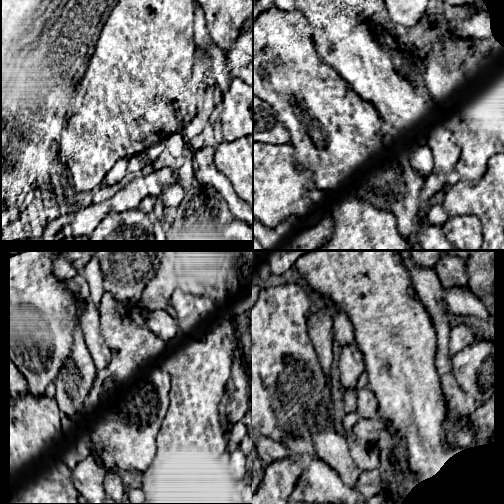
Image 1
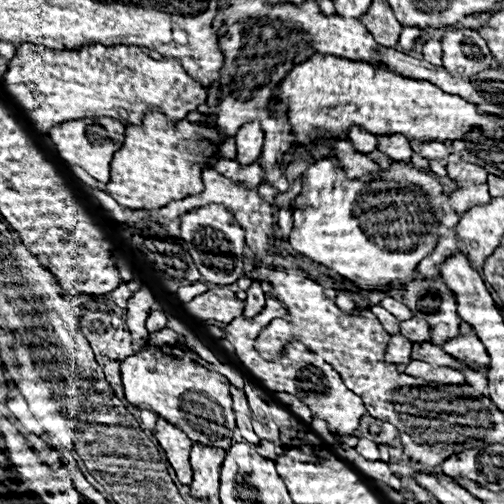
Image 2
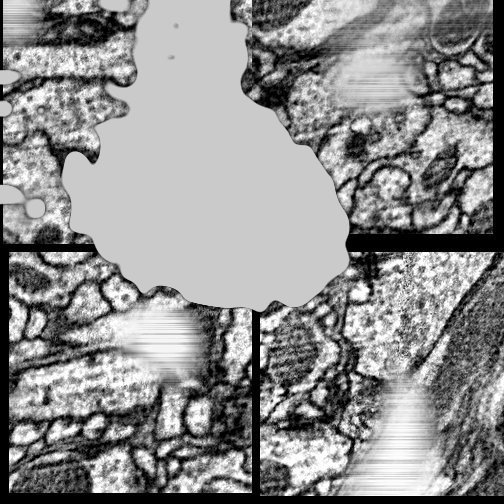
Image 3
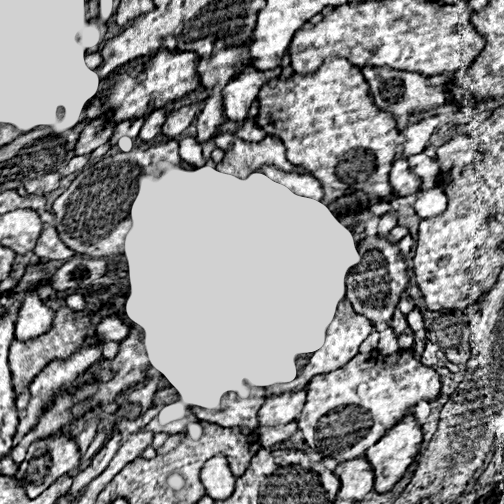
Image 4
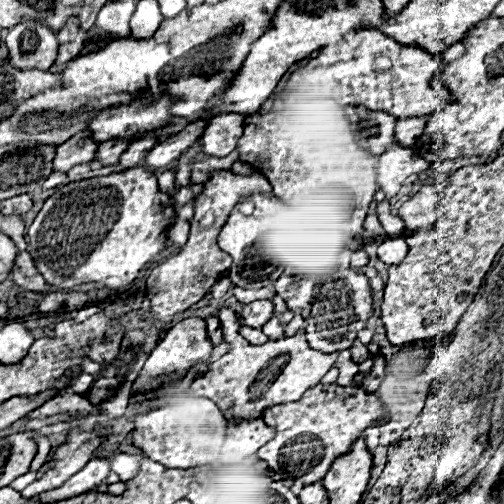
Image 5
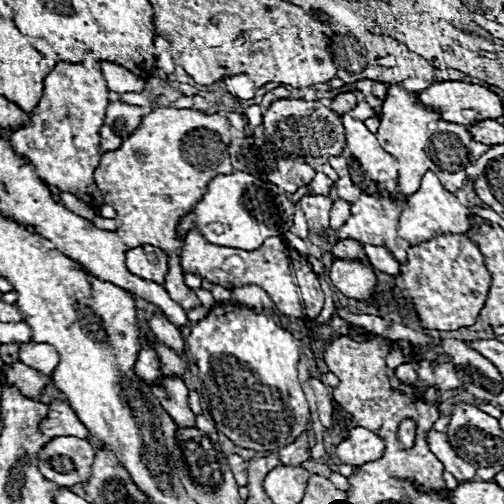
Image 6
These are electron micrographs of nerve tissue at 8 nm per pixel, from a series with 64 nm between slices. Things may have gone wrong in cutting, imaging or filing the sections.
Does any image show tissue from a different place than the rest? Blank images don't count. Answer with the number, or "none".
none

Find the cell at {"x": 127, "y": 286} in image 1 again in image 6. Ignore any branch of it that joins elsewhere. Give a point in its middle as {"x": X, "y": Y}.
{"x": 307, "y": 129}

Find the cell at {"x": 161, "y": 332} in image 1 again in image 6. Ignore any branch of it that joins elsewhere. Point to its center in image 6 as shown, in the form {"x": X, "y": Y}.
{"x": 340, "y": 209}

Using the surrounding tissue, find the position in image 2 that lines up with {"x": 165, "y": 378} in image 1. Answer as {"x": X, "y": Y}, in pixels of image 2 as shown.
{"x": 301, "y": 353}

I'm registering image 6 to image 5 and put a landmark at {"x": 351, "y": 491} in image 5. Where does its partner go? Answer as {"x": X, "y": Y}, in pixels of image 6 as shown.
{"x": 482, "y": 99}

